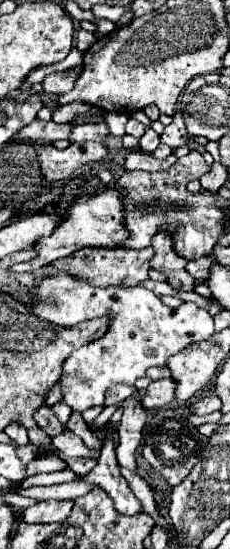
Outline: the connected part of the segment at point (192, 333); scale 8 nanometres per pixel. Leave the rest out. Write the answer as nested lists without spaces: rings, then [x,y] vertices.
[[[56,271],[34,281],[30,289],[26,309],[62,327],[74,327],[86,319],[108,317],[110,327],[104,337],[88,343],[86,347],[74,351],[70,359],[64,361],[62,375],[58,379],[62,389],[62,401],[72,407],[72,411],[86,411],[96,405],[104,405],[106,391],[112,383],[134,385],[136,379],[146,375],[148,367],[166,365],[168,357],[176,355],[192,343],[206,341],[214,333],[212,315],[198,307],[196,303],[182,303],[180,307],[168,307],[158,295],[136,285],[108,285],[94,287],[86,279],[68,275],[68,271]]]

